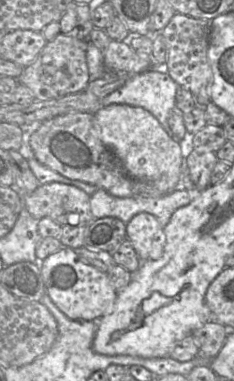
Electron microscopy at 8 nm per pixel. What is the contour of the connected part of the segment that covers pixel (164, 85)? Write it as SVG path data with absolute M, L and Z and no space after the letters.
M150 69L128 75L125 84L104 99L103 106L125 104L143 108L173 137L168 120L172 111L178 109L177 88L176 82L165 70Z

